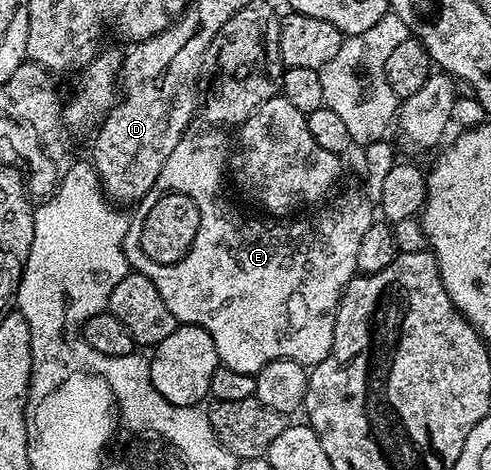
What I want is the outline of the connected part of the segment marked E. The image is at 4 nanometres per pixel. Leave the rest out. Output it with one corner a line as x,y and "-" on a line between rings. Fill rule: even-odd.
195,127
184,133
169,159
165,159
165,167
161,167
161,175
157,175
157,183
153,183
150,195
134,206
123,244
128,266
149,278
157,291
161,291
161,299
165,299
165,307
173,311
176,322
209,331
222,368
256,374
270,361
281,359
300,361
304,367
313,367
318,361
324,361
333,347
335,313
339,310
344,289
356,276
357,250
365,231
369,231
373,223
373,205
357,191
332,196
331,205
324,204
324,209
313,214
308,221
267,226
259,221
246,221
227,198
227,189
223,186
223,176
229,173
229,149
227,153
227,137
223,134
226,132
219,127
202,128
-
163,191
181,191
190,194
195,202
199,201
202,226
189,259
156,267
139,249
139,229
143,212
153,202
151,196

